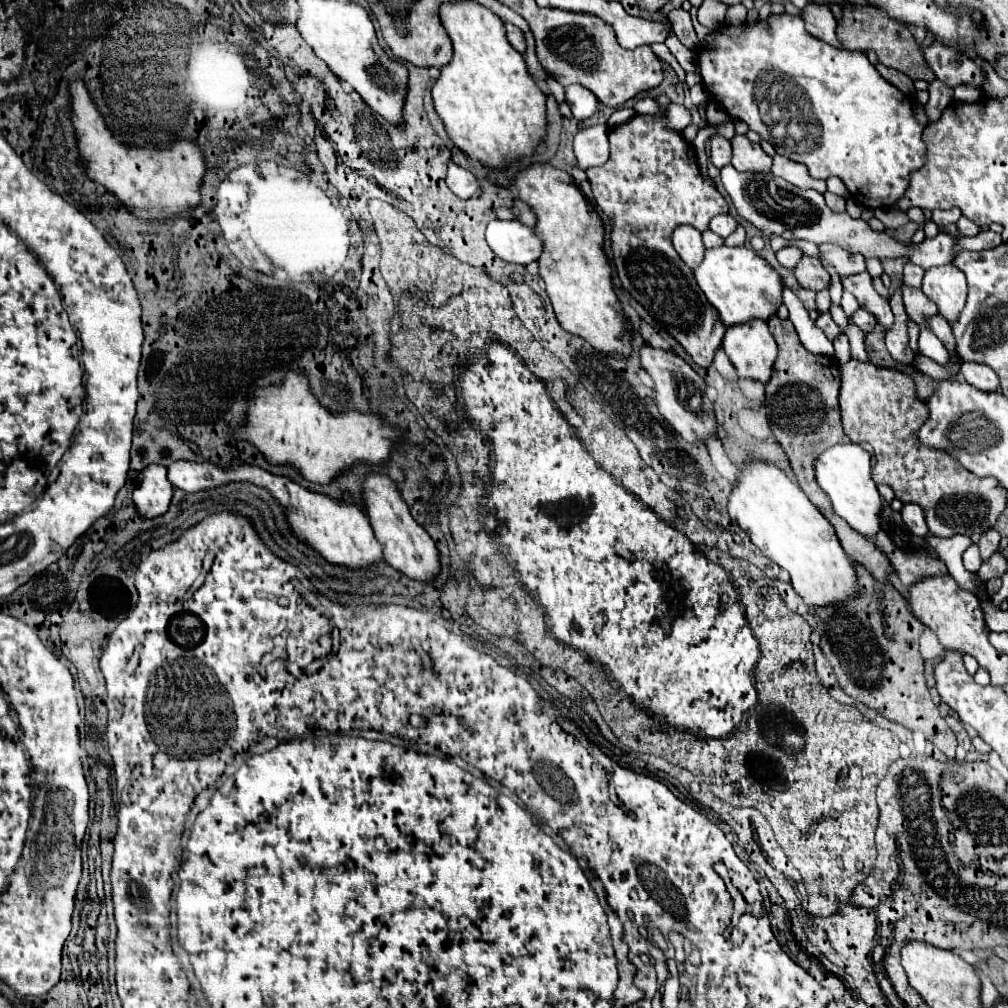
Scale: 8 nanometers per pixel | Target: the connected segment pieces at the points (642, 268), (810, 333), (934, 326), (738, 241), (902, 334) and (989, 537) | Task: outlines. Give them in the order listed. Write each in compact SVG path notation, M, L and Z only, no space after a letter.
M662 95L656 99L656 103L660 105L660 115L634 115L628 123L608 131L610 159L600 167L586 169L586 175L592 185L596 205L612 223L612 251L622 287L656 319L656 323L666 333L670 333L692 355L700 367L710 367L714 353L720 349L726 327L722 325L718 311L708 303L706 295L698 287L692 269L680 261L680 255L672 245L672 233L678 225L690 223L694 223L698 231L706 231L712 217L728 213L728 203L718 193L714 183L700 173L696 149L684 141L682 133L666 125L664 115L670 101Z
M784 287L784 305L790 311L790 321L794 323L802 345L812 351L812 353L820 353L820 355L828 355L834 357L834 345L832 341L828 341L824 337L824 333L816 327L816 323L808 317L808 311L804 309L802 301L788 289Z
M932 317L930 319L930 329L936 333L936 337L944 343L944 347L950 351L950 355L954 355L956 353L956 339L954 339L954 335L952 335L952 327L950 327L950 323L944 319L944 317Z
M738 225L738 229L724 239L724 243L730 245L730 247L742 247L744 241L746 241L746 233L744 233L744 227L742 225Z
M896 289L896 293L892 295L890 307L892 307L892 313L894 313L894 325L886 333L886 347L888 347L890 355L898 363L910 365L914 361L914 353L912 353L910 345L908 345L908 331L906 331L906 327L908 327L908 315L906 315L904 305L902 305L900 289Z
M988 529L988 531L982 533L978 546L983 562L987 561L994 553L996 553L1000 541L1001 535L994 529Z

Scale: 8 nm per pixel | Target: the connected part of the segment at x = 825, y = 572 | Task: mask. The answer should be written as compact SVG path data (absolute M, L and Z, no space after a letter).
M750 455L738 485L730 493L728 513L770 561L790 573L790 585L806 605L830 607L858 597L854 563L846 557L834 527L810 503L798 483L776 465Z

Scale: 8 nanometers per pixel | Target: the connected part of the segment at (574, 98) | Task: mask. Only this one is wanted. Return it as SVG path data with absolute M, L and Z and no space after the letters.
M574 83L574 85L568 85L566 89L566 103L570 105L572 109L572 115L576 119L588 119L594 115L596 111L596 105L598 105L598 99L594 97L592 91L588 91L586 87Z

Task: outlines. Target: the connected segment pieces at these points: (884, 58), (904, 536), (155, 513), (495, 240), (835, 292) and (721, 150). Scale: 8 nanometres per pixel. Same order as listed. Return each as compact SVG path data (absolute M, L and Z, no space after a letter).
M852 3L844 5L842 7L842 21L836 29L836 35L838 35L838 41L846 49L874 51L878 55L880 63L906 73L912 81L924 79L924 81L932 83L936 79L934 71L926 65L922 51L918 49L918 43L912 37L908 25L904 25L902 21L894 21L886 11L882 11L878 7L862 7L862 5L852 5Z
M890 505L884 507L882 511L882 529L880 533L874 537L874 543L890 557L890 563L894 565L896 575L900 577L900 581L910 587L914 583L920 583L926 577L936 577L936 575L948 575L948 569L944 565L944 561L926 545L924 537L916 537L910 533L910 529L906 529L902 517L898 511L892 511Z
M146 465L138 475L134 489L134 507L142 519L154 519L168 511L172 499L172 485L166 477L166 467Z
M516 219L490 221L486 227L486 243L500 259L518 265L538 261L544 249L544 241L534 233L534 229Z
M822 261L822 265L826 267L826 270L831 275L831 284L829 287L831 302L840 305L841 297L843 293L843 287L840 281L840 277L838 273L834 271L834 267L832 267L832 265L828 265L828 263L824 263L824 261Z
M714 135L710 139L710 161L722 169L724 165L728 165L732 159L732 147L730 147L730 141L724 139L722 135Z

